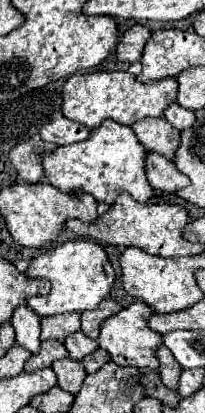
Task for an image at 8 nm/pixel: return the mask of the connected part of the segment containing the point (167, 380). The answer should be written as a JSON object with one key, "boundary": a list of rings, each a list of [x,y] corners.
{"boundary":[[[160,345],[156,349],[156,357],[160,361],[160,379],[162,379],[162,383],[168,389],[176,389],[178,387],[178,377],[182,373],[182,367],[176,363],[174,355],[164,345]]]}

